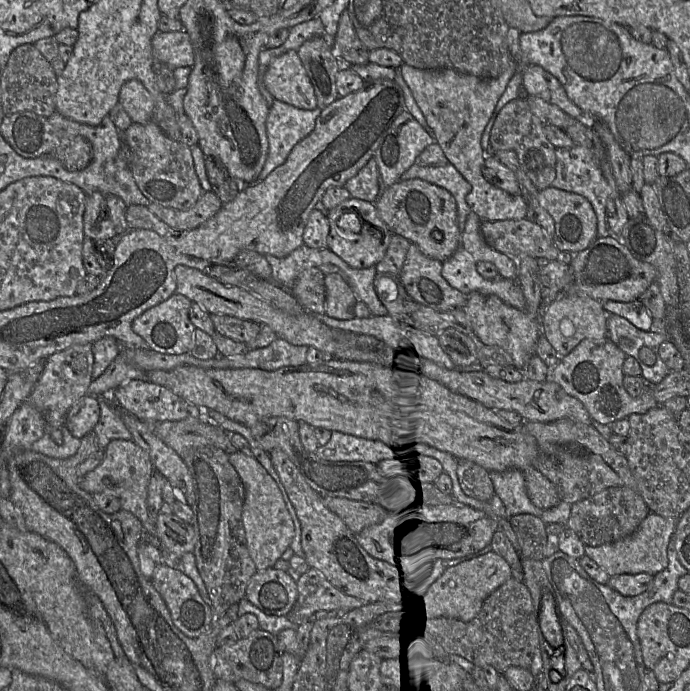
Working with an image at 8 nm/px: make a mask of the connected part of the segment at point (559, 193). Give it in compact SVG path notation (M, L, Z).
M550 186L539 191L539 202L553 218L553 241L560 252L579 253L598 238L596 214L584 196Z

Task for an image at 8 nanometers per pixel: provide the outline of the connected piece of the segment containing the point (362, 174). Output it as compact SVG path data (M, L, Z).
M372 157L354 177L345 183L344 188L352 198L375 203L381 195L381 179L375 159Z

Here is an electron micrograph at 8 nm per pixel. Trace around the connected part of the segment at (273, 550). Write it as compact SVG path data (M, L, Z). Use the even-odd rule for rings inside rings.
M237 451L229 454L229 461L240 476L245 488L242 521L249 554L257 570L273 567L290 546L294 536L294 524L282 493L275 480L252 454Z

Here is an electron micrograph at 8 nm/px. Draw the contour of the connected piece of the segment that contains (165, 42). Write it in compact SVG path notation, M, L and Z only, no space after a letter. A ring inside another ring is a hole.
M185 30L157 32L152 38L152 50L156 63L166 64L172 69L194 64L193 46Z

